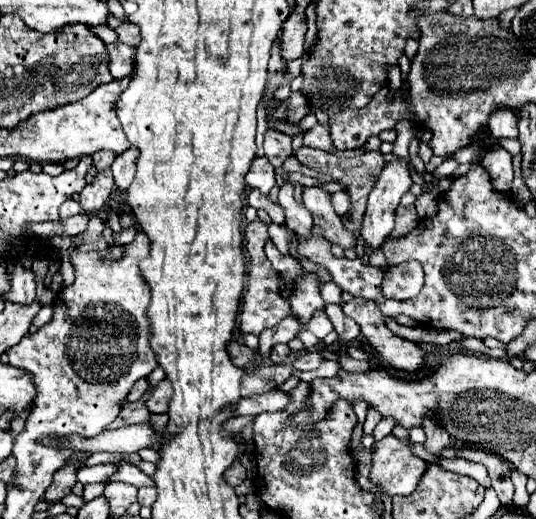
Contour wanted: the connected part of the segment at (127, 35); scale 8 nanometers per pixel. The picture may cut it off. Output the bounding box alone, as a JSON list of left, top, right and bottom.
[107,16,141,46]

